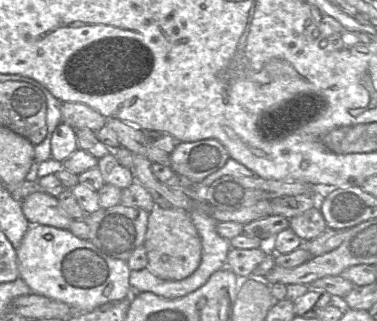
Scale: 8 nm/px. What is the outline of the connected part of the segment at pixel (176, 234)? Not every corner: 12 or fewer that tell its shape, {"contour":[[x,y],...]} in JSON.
{"contour":[[155,206],[144,242],[148,269],[179,281],[201,262],[183,209]]}

